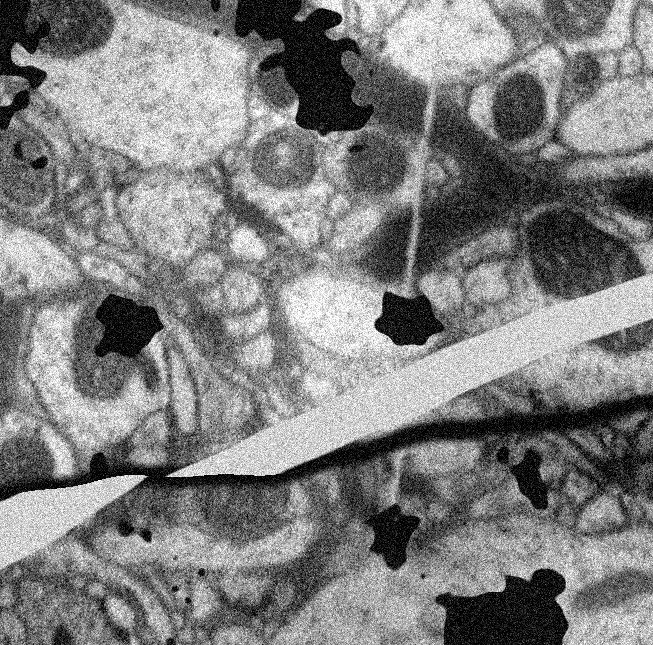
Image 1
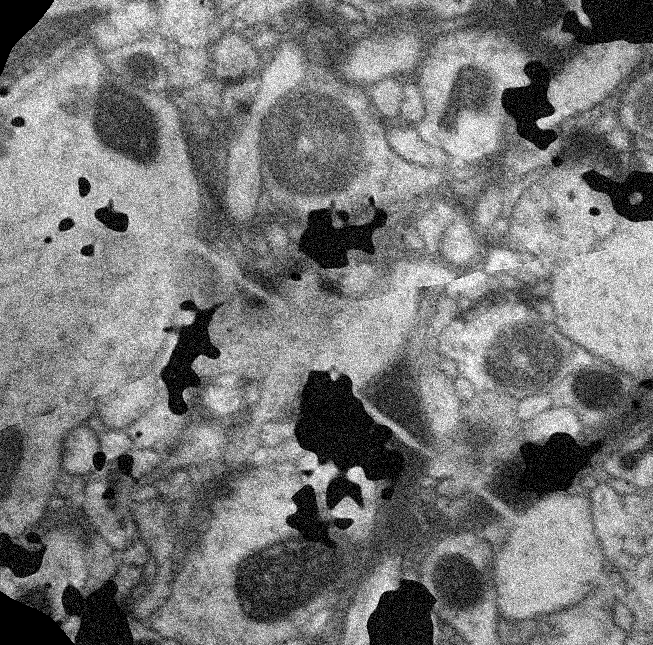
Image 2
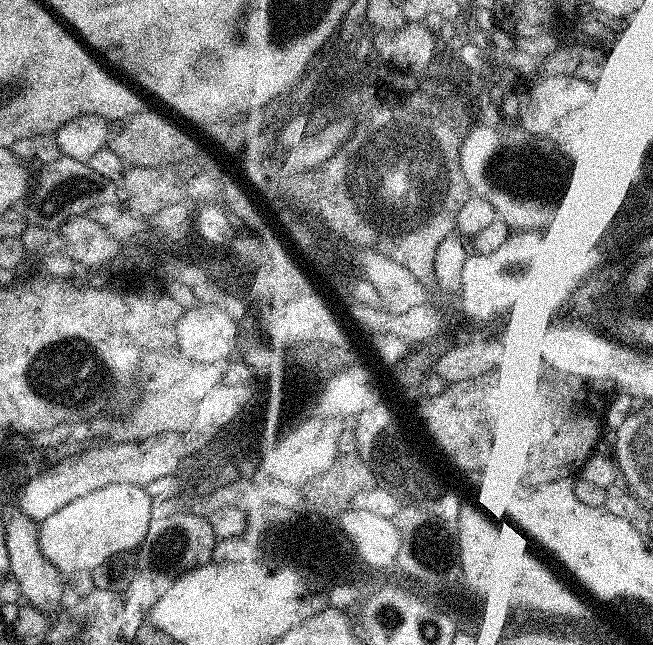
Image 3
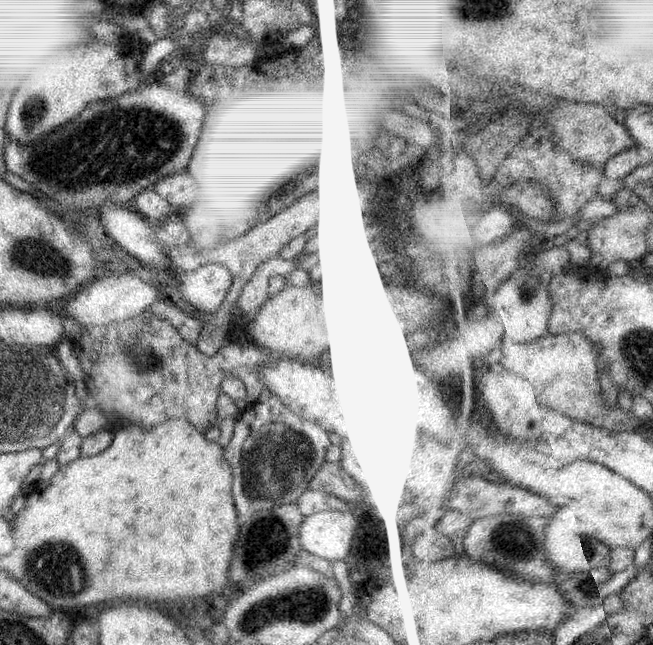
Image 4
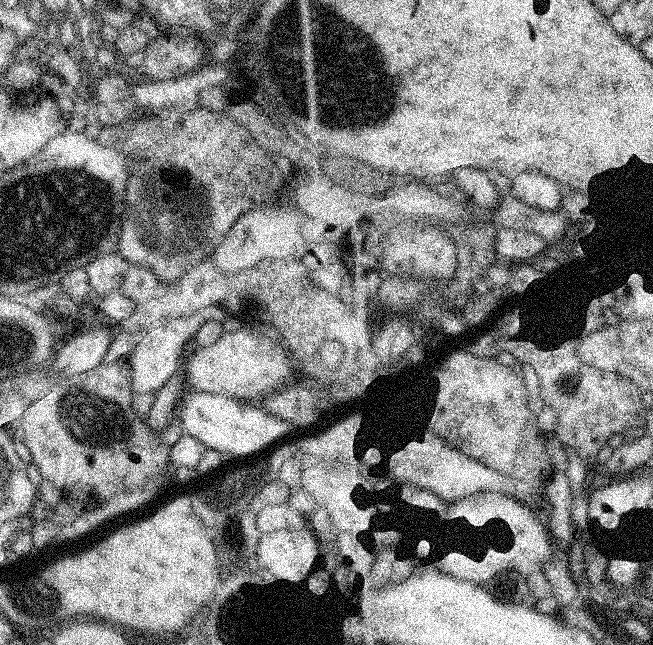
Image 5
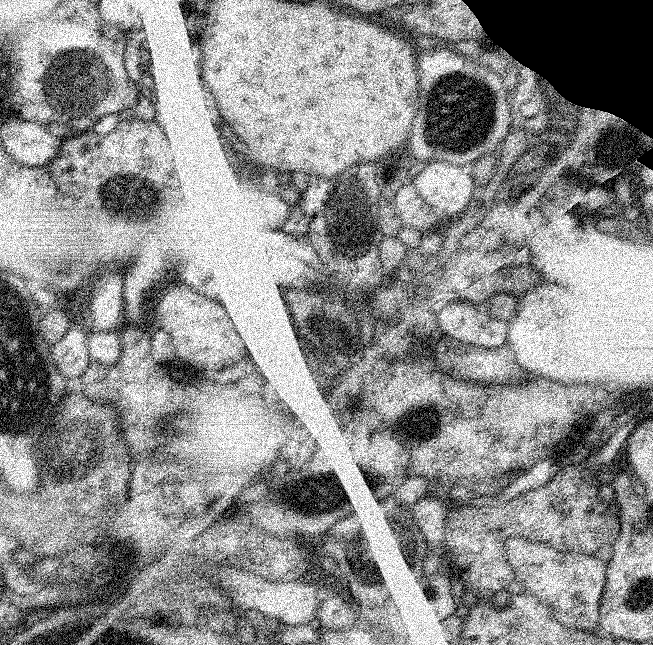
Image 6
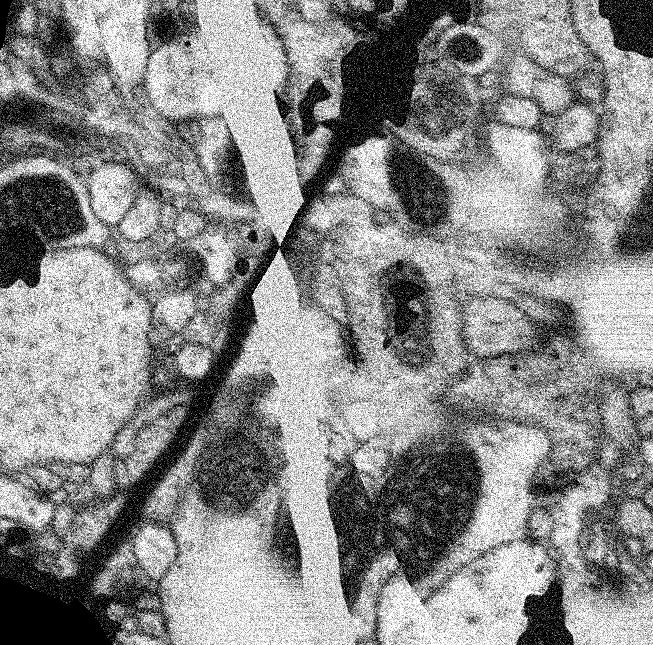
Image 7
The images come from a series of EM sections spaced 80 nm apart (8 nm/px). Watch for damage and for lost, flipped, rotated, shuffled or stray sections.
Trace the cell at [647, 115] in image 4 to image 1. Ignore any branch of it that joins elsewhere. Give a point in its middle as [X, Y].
[604, 512]

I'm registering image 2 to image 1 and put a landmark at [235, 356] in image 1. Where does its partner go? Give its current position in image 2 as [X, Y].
[426, 211]

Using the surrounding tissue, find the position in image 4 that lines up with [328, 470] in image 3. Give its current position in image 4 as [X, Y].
[350, 473]

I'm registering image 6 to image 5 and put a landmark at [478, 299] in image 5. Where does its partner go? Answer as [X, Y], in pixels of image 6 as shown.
[341, 549]

